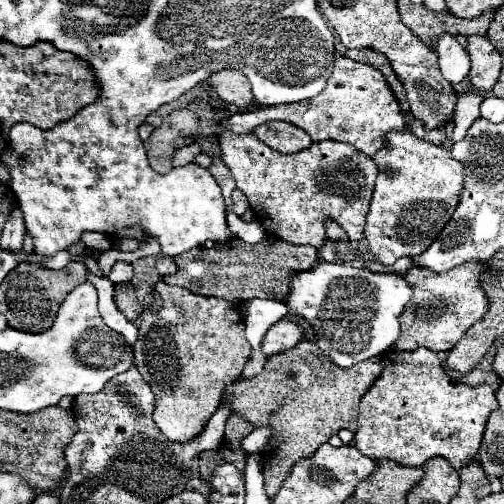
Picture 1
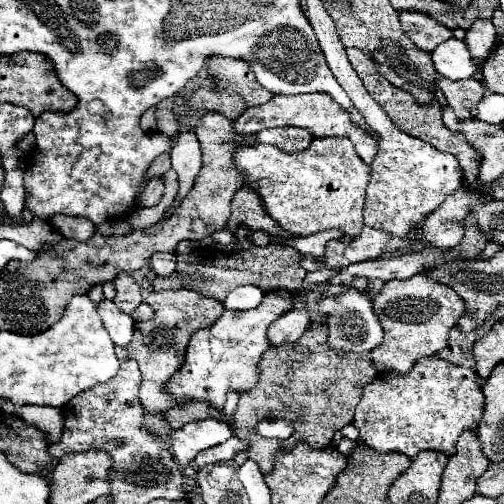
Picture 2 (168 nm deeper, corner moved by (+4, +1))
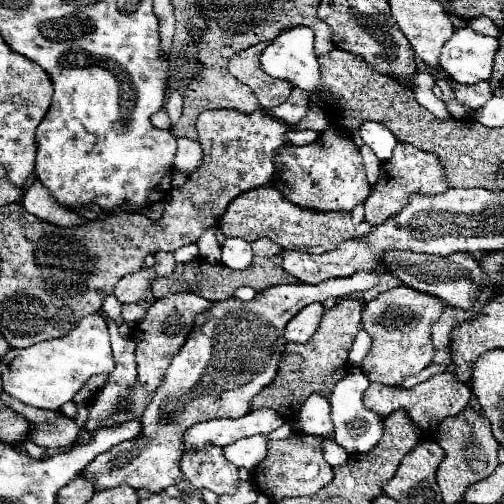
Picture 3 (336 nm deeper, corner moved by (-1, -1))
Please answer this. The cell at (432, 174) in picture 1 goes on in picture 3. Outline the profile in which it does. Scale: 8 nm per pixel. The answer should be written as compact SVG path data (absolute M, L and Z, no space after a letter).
M396 143L396 149L388 161L382 163L380 177L374 185L372 195L366 199L366 223L370 227L382 225L392 213L400 213L404 205L410 201L412 195L440 195L448 189L446 177L444 177L444 165L440 165L436 153L424 153L422 149L416 149L408 143Z

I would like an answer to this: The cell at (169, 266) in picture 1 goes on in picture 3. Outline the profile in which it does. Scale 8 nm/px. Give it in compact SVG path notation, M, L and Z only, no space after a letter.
M160 251L160 253L154 255L154 259L156 259L156 263L154 263L154 271L156 271L156 275L160 275L160 277L168 277L170 273L174 273L176 259L174 259L172 253L164 253L164 251Z

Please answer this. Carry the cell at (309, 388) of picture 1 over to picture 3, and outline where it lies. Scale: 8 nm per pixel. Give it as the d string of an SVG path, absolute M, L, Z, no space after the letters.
M344 299L332 309L328 309L322 317L320 327L316 333L310 337L308 343L288 343L280 363L278 363L278 373L274 381L264 387L254 399L250 409L260 409L260 407L270 407L288 421L296 421L300 415L302 403L312 395L320 393L322 397L330 397L336 381L340 377L348 375L348 349L352 337L356 337L360 329L360 313L362 313L362 303L358 299Z

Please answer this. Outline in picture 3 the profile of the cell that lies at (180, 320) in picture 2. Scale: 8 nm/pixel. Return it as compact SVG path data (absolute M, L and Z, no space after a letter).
M170 293L148 307L144 321L140 321L130 337L136 341L136 363L138 363L138 381L150 393L154 393L164 381L164 373L172 363L172 357L182 349L186 337L194 329L194 321L198 313L206 313L212 307L210 301L198 297L194 293Z

